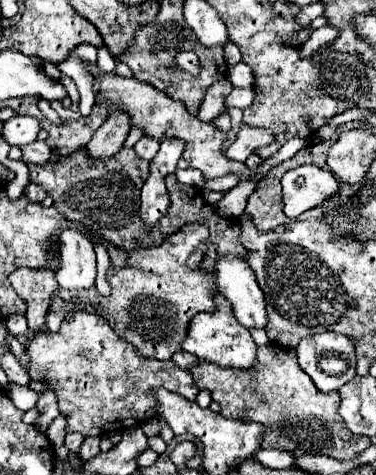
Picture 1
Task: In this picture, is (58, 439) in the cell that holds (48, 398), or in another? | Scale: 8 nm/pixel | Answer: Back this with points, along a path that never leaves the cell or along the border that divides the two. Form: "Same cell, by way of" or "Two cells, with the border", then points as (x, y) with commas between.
Two cells, with the border (46, 436), (46, 433), (48, 432), (50, 425), (52, 425), (54, 419), (58, 417), (58, 415), (60, 414)

